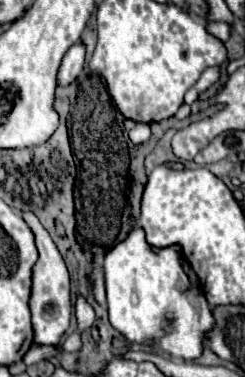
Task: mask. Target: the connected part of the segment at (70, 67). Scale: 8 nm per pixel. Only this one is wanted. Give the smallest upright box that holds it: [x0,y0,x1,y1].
[58,44,84,86]

